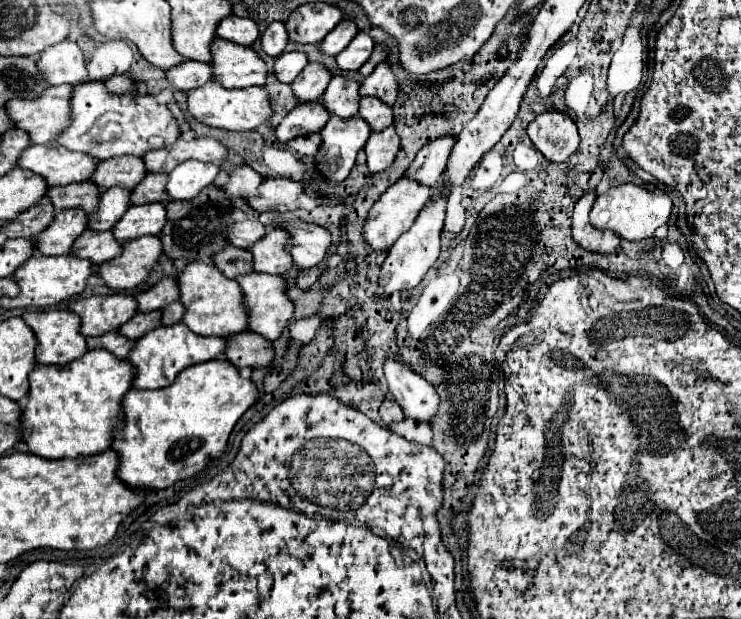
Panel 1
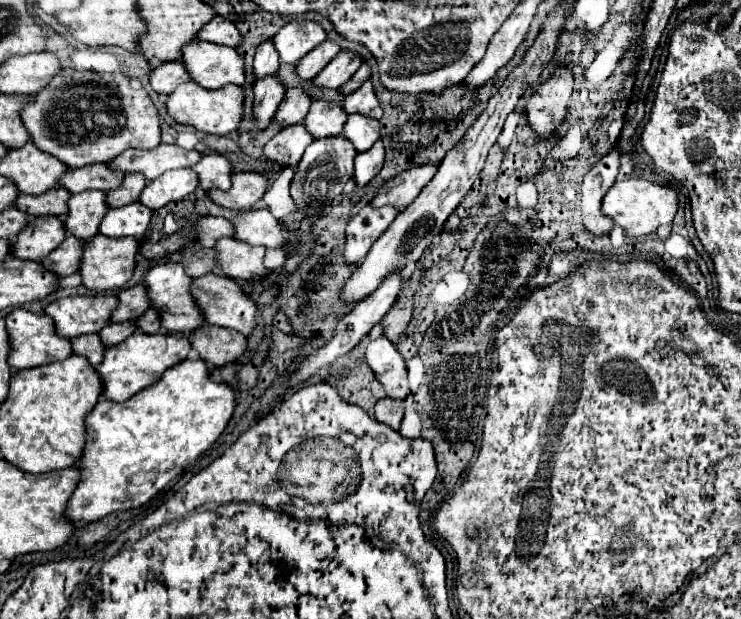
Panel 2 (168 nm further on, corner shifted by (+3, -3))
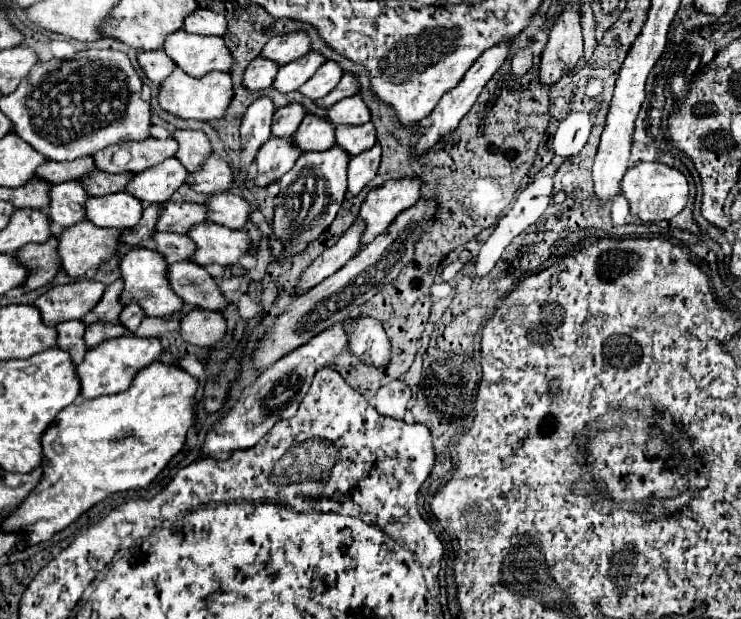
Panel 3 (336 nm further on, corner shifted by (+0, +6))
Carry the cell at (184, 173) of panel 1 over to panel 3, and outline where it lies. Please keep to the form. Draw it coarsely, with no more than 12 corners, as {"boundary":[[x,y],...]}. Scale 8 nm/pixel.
{"boundary":[[177,158],[135,174],[125,190],[165,204],[185,184]]}

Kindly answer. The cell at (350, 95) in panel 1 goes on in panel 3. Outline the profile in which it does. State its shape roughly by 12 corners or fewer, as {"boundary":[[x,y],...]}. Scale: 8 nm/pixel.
{"boundary":[[307,114],[293,136],[303,150],[335,144],[327,116]]}

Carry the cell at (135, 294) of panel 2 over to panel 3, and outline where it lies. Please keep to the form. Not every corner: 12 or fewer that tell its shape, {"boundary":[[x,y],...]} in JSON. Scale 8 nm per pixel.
{"boundary":[[123,280],[107,286],[85,324],[117,322],[123,310]]}

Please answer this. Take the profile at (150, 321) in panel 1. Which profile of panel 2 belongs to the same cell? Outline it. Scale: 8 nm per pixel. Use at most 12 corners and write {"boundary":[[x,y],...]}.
{"boundary":[[134,321],[112,323],[100,329],[98,337],[106,347],[122,343],[134,331]]}

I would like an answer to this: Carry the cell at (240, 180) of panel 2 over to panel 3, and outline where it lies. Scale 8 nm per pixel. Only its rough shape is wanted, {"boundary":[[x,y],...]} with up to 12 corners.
{"boundary":[[211,156],[201,172],[187,176],[195,192],[227,192],[231,166]]}

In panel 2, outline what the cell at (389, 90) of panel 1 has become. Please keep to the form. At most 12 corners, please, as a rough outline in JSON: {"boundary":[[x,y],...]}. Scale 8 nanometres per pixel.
{"boundary":[[368,79],[348,95],[342,109],[380,119],[382,107]]}

